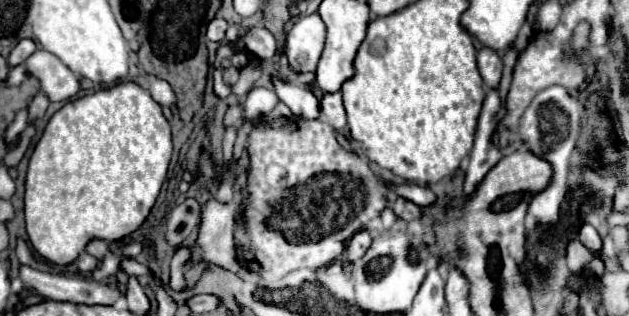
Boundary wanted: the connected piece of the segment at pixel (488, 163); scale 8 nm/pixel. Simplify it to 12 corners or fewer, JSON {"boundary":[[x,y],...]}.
{"boundary":[[487,90],[469,154],[465,196],[503,158],[493,144],[499,92]]}

